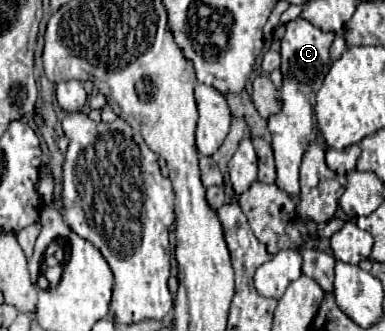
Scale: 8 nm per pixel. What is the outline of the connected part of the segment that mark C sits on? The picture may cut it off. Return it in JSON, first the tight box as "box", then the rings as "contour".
{"box":[269,20,335,196],"contour":[[[291,20],[285,24],[287,32],[281,40],[281,72],[283,72],[283,90],[281,90],[281,102],[283,108],[279,114],[269,118],[269,132],[271,132],[271,144],[275,152],[275,164],[277,164],[277,186],[285,190],[289,196],[299,196],[299,166],[303,152],[307,150],[309,142],[313,140],[313,106],[309,92],[317,92],[319,84],[323,84],[325,70],[329,70],[329,46],[335,38],[335,34],[321,32],[307,20]]]}

